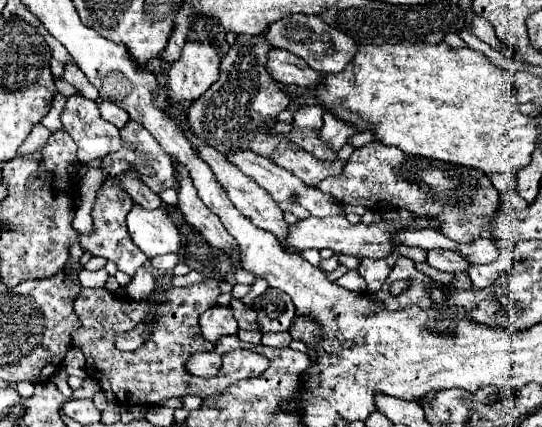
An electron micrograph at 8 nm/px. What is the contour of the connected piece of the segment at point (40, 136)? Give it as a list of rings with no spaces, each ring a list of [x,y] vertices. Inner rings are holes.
[[[37,123],[37,125],[33,127],[33,131],[31,131],[31,137],[27,137],[27,141],[21,145],[23,149],[21,149],[19,153],[25,155],[25,153],[29,153],[29,151],[33,151],[33,149],[37,149],[37,147],[41,147],[41,145],[45,145],[47,139],[49,139],[49,135],[51,135],[51,131],[45,129],[41,123]]]

